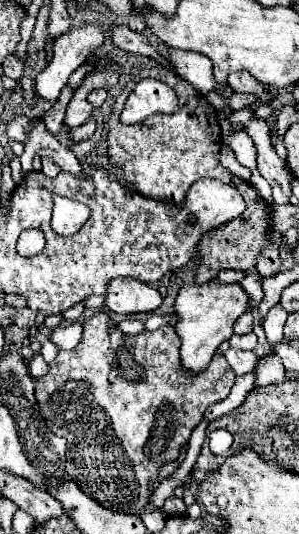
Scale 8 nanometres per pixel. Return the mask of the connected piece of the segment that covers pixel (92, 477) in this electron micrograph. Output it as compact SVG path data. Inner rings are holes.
M99 312L91 318L85 318L83 320L83 338L79 342L77 348L73 350L65 350L65 352L59 352L57 358L49 364L49 372L41 378L35 380L35 396L37 396L37 404L39 404L39 410L41 410L41 416L45 418L49 430L53 430L57 436L63 436L67 438L67 474L71 476L73 482L77 482L77 486L93 500L97 500L101 506L109 508L109 510L117 510L117 512L129 512L129 514L141 514L147 506L149 506L149 496L151 492L159 486L157 484L157 476L159 476L159 468L165 464L165 462L175 462L179 452L181 452L181 446L189 442L189 436L193 432L193 428L203 420L203 412L215 404L215 402L221 402L223 398L229 396L233 384L235 384L235 374L231 370L231 366L227 364L225 356L217 350L211 364L203 370L203 372L189 372L189 370L183 370L181 366L181 358L179 358L179 338L177 338L177 332L171 328L171 326L161 326L159 330L143 330L141 334L137 336L131 336L131 334L123 334L117 324L111 322L109 314L105 312Z

